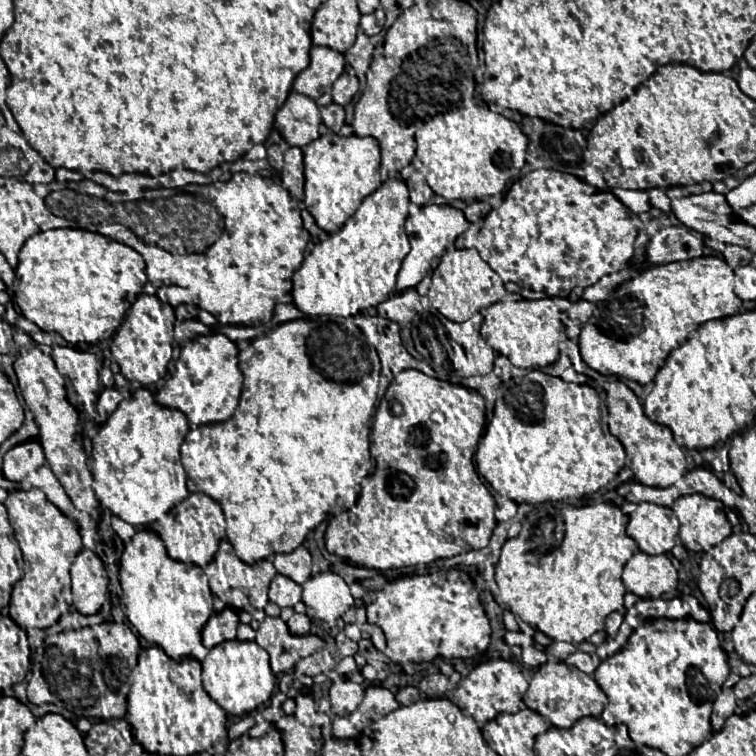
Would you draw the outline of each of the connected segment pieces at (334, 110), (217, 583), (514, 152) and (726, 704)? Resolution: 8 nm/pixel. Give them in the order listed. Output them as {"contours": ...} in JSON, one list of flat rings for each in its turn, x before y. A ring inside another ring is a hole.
{"contours":[[[329,103,321,107,321,119,333,133,339,133,341,127,345,125,345,111,337,103]],[[227,541,221,543,217,557,203,569,203,573,209,577,211,593,213,593,225,607,229,607,229,609,233,609,233,611,241,611,241,609,245,609,245,607,253,607,253,609,257,609,257,611,263,611,263,609,267,607,267,603,269,603,269,597,267,597,267,593,269,593,269,583,271,583,271,579,277,575,275,567,273,567,269,561,259,561,259,563,255,563,255,565,245,565,245,563,241,563,241,561,233,555,233,551,231,551,231,547,229,547]],[[469,105,419,123,415,143,421,173,429,189,447,201,463,201,499,193,507,183,507,171,525,165,529,139,515,121,501,117,485,105]],[[721,693,715,703,713,703,713,715,711,715,711,727,713,731,721,731,725,719,733,713,733,707,735,707,737,699,731,695,731,693]]]}

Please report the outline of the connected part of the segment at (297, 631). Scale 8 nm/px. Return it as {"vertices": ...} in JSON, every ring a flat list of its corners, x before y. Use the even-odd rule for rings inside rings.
{"vertices":[[291,613,285,623,287,623,287,629,293,635,307,635,309,633,309,627,311,627,309,619,305,615,297,615,297,613]]}

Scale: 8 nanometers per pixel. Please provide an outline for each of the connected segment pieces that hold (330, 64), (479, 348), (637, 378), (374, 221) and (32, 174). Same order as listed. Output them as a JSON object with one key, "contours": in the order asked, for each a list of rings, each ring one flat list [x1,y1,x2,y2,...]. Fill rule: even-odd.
{"contours":[[[313,47,311,65,297,75,295,91,311,99,331,93,333,81,345,71,345,63,347,59,341,51,331,51,331,47]],[[429,311,429,313,417,313,415,319,411,321,413,325,413,341,415,341,415,349,431,363,431,367,435,369,435,373,439,377,445,377,445,373,455,373,461,377,471,377,471,375,487,375,493,371,493,361,495,361,495,351,489,347,489,343,481,337,479,329,481,329,483,317,477,313,471,319,463,321,463,323,453,323,447,321,441,313,437,311]],[[701,255,699,259,675,261,675,263,667,263,667,265,661,265,661,267,643,267,643,269,635,271,629,281,623,283,623,293,619,293,619,289,617,289,617,295,613,293,613,297,595,303,595,313,593,313,593,317,583,325,581,335,579,335,581,357,583,357,583,361,585,361,593,371,597,371,597,373,601,373,601,375,607,375,607,377,625,377,625,379,629,379,629,381,633,381,633,383,649,385,649,383,655,379,655,373,661,369,665,357,667,357,681,341,685,341,701,323,711,321,711,319,721,319,721,317,727,317,727,315,735,315,739,309,741,309,741,299,733,293,733,271,731,271,719,257,715,257,715,255]],[[387,179,383,181,355,211,351,219,333,235,329,235,325,241,319,245,314,245,306,255,303,265,295,275,291,277,293,289,293,305,307,317,329,317,329,319,339,319,339,317,351,317,361,309,371,309,383,303,395,289,397,273,401,269,401,263,405,255,409,253,411,245,409,239,403,231,405,219,407,219,407,207,409,207,409,187,401,179]],[[39,157,39,161,37,159,33,161,31,171,25,177,25,181,29,181,29,183,49,183,49,181,53,181,53,177,55,177,55,171]]]}

